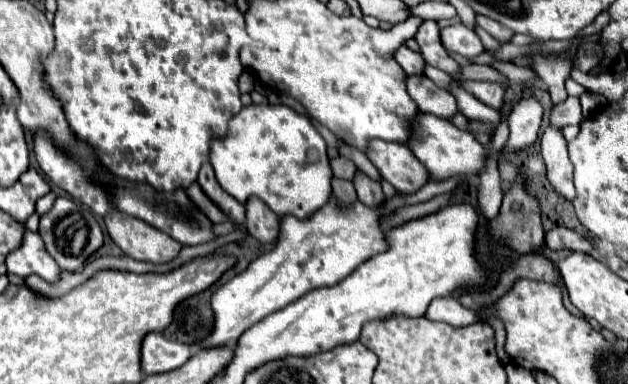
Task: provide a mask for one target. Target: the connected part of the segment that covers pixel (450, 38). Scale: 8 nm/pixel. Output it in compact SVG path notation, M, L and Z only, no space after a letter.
M459 23L457 27L451 25L441 29L441 43L447 51L463 55L463 57L477 57L485 51L477 33L465 27L463 23Z

